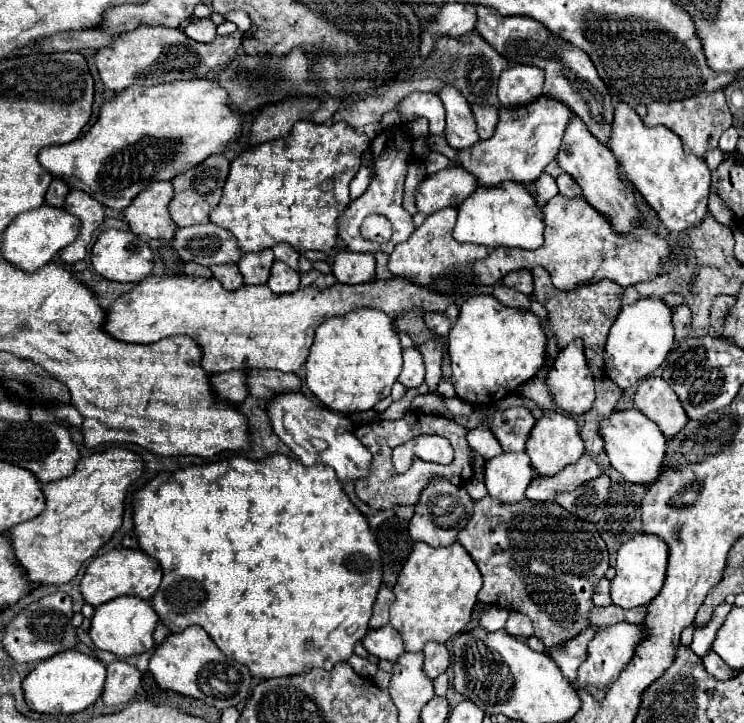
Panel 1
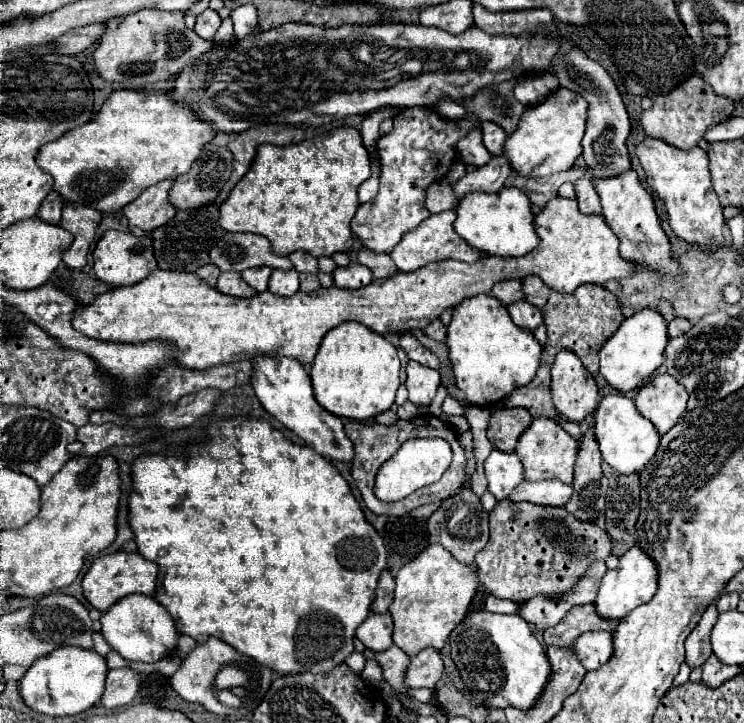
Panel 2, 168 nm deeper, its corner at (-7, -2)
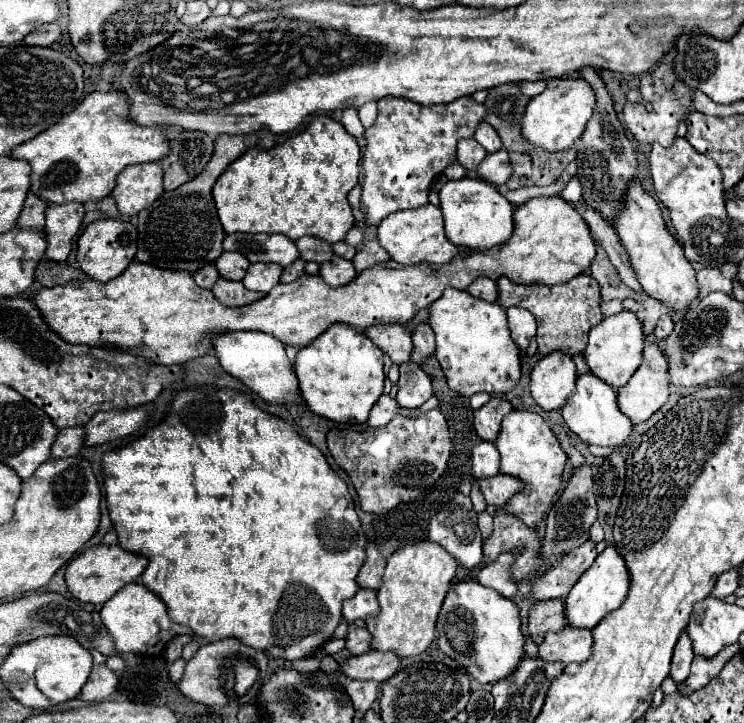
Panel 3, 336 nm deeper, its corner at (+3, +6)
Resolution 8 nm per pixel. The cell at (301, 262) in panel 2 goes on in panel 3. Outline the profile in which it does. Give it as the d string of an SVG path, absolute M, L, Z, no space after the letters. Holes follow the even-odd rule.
M311 236L299 238L299 240L295 240L295 244L297 244L297 250L299 250L299 258L305 260L305 262L323 264L323 262L331 260L331 256L333 256L331 244L317 240L317 238L311 238Z

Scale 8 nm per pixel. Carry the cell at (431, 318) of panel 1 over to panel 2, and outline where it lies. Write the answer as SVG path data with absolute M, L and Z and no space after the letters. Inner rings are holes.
M433 320L423 332L425 332L425 336L429 336L429 338L433 338L433 340L439 340L439 342L443 342L443 340L445 340L445 334L447 334L445 326L443 326L439 320Z

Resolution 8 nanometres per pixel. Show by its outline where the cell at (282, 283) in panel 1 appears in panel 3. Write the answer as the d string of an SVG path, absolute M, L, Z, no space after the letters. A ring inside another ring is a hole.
M251 264L247 276L243 278L245 288L267 294L273 286L281 282L283 268L279 264Z

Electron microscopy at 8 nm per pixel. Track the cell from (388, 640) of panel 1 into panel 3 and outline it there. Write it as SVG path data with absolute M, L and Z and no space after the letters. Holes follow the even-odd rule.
M359 588L351 600L343 602L343 618L347 624L353 624L357 620L369 620L377 616L377 610L379 610L377 594L365 588Z

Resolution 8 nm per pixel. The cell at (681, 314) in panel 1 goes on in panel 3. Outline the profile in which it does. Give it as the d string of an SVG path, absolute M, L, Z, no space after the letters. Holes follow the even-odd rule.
M663 314L663 316L659 318L657 326L655 326L655 336L657 336L659 340L663 340L667 334L671 334L671 330L673 330L673 318L671 318L669 314Z

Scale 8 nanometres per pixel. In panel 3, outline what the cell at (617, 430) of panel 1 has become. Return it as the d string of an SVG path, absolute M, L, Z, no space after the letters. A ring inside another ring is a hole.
M593 374L577 376L577 390L569 396L567 404L561 408L561 414L569 430L575 432L587 444L597 444L603 448L617 448L633 432L633 422L619 410L615 388L609 388L609 384L605 384Z

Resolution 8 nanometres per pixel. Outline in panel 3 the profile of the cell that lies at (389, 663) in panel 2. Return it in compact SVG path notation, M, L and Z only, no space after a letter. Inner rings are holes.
M349 626L347 650L349 650L353 656L359 656L361 652L369 652L369 650L371 650L371 640L373 640L373 636L369 634L367 628Z

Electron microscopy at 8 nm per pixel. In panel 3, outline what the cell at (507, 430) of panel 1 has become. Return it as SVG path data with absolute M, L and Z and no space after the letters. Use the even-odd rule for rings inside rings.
M491 398L483 408L475 410L475 430L481 440L495 442L499 436L501 420L509 414L513 406L505 398Z

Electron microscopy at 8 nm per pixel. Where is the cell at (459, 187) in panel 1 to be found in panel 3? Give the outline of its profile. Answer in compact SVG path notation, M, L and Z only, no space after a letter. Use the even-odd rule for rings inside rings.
M497 150L485 156L485 160L477 168L477 176L489 184L505 184L511 176L511 164L507 150Z

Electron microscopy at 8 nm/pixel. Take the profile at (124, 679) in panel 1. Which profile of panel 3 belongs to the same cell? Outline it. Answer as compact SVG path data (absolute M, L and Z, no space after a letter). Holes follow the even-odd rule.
M105 664L93 666L89 680L81 690L81 700L101 702L117 690L117 684L119 684L119 680L117 680L117 674L113 670L109 670Z

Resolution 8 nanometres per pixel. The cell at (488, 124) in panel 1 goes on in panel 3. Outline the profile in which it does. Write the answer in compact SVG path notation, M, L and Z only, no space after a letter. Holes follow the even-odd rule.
M481 122L475 130L475 140L489 152L495 152L495 150L501 150L503 144L501 144L501 138L497 136L497 132L487 124L487 122Z

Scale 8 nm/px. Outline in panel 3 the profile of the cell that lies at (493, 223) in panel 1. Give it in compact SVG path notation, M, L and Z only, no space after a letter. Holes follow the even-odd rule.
M463 178L447 182L439 190L441 212L445 218L445 234L455 246L471 250L489 250L505 244L513 234L513 206L511 202L491 184L477 178Z

